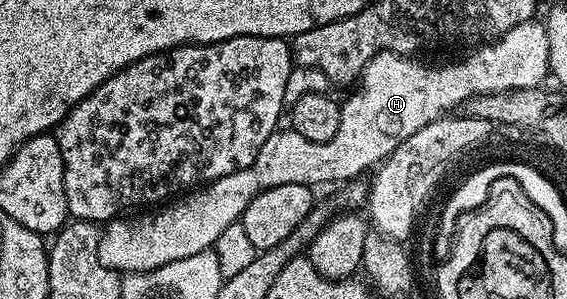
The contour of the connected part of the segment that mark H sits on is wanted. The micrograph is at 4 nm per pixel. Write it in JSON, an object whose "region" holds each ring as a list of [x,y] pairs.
{"region":[[[538,19],[520,23],[516,27],[512,27],[512,31],[499,37],[497,41],[483,44],[467,53],[470,54],[463,61],[454,61],[451,65],[425,65],[422,61],[401,57],[401,52],[398,51],[378,53],[364,67],[360,78],[362,89],[355,88],[353,90],[355,93],[347,101],[341,102],[340,131],[336,131],[336,135],[331,141],[312,143],[308,139],[304,139],[304,135],[295,133],[289,127],[275,131],[264,143],[264,147],[260,147],[256,159],[248,167],[238,169],[232,175],[224,175],[220,179],[203,184],[201,187],[174,199],[179,199],[179,201],[171,200],[166,203],[171,203],[171,205],[163,204],[158,207],[163,207],[163,209],[158,209],[155,213],[139,212],[137,214],[139,217],[135,221],[115,219],[105,222],[98,248],[100,263],[104,263],[104,267],[125,275],[127,273],[152,271],[156,267],[164,267],[176,259],[188,259],[188,255],[196,255],[200,251],[213,247],[216,239],[220,239],[220,234],[223,231],[228,231],[228,227],[239,224],[248,203],[252,203],[252,199],[256,199],[256,195],[260,195],[265,189],[280,187],[284,183],[317,187],[317,185],[326,185],[329,181],[345,183],[359,178],[369,165],[374,167],[385,161],[389,153],[396,151],[396,147],[400,147],[400,143],[404,143],[404,139],[408,139],[408,135],[416,135],[416,131],[420,131],[420,127],[432,123],[437,117],[449,114],[459,106],[463,99],[480,93],[537,89],[545,82],[542,80],[548,77],[550,73],[548,35],[545,24]]]}

